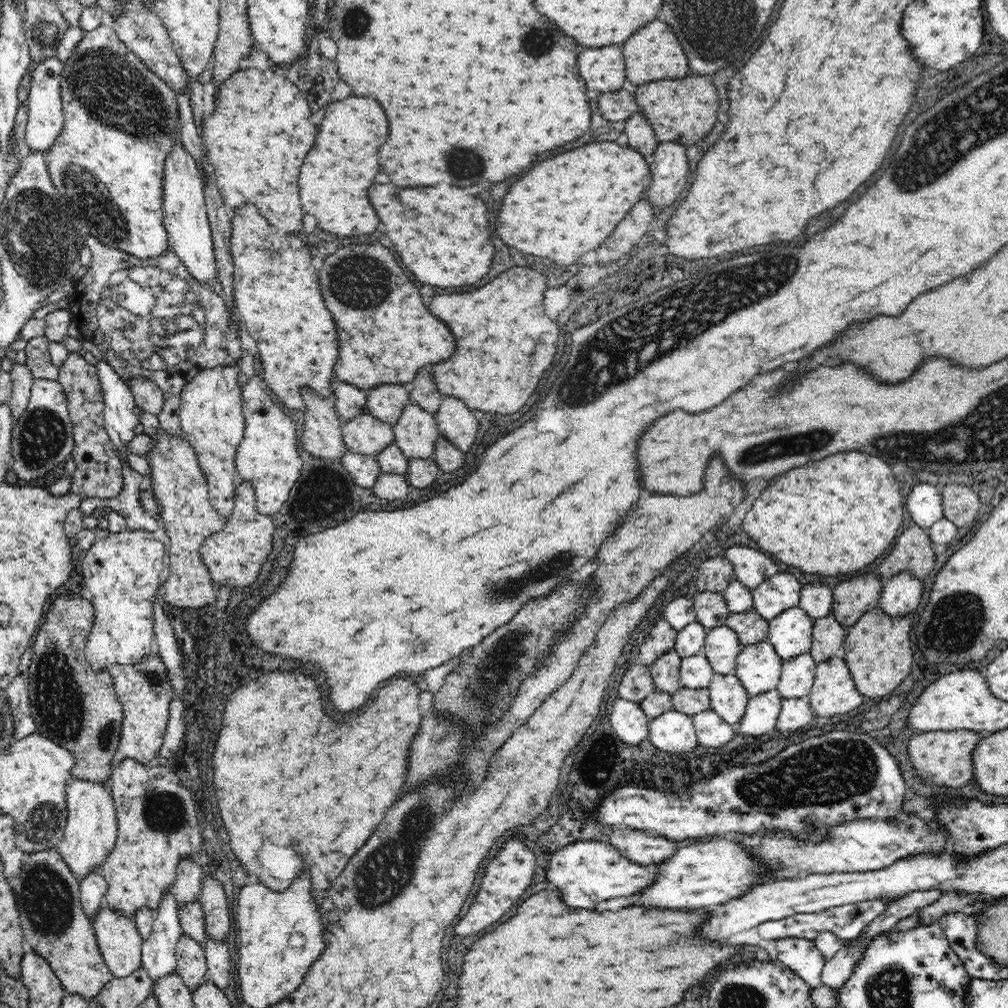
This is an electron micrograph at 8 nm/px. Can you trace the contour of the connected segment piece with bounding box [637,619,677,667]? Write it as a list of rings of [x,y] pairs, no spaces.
[[[664,619],[658,621],[649,634],[645,637],[644,643],[640,646],[637,660],[640,664],[650,666],[660,656],[664,656],[668,650],[675,647],[677,630],[674,630]]]

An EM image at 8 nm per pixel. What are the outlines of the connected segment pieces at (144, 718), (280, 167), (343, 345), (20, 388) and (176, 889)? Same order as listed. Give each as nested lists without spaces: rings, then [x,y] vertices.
[[[150,652],[144,660],[137,661],[136,664],[112,664],[109,671],[124,713],[120,742],[112,758],[113,766],[120,764],[125,757],[146,764],[162,746],[171,700],[175,695],[170,676],[167,675],[167,667],[160,659],[160,654],[152,655]]]
[[[272,69],[240,70],[228,76],[220,84],[218,100],[215,100],[216,110],[212,118],[206,118],[202,128],[202,142],[206,142],[206,155],[210,162],[218,168],[214,176],[215,184],[226,204],[234,208],[252,204],[258,207],[260,214],[265,218],[267,225],[279,229],[279,235],[294,233],[300,234],[304,212],[300,208],[300,192],[298,192],[298,174],[300,166],[314,144],[316,128],[310,122],[310,106],[302,91],[290,79]]]
[[[352,244],[330,254],[320,270],[320,288],[338,322],[340,360],[334,374],[341,382],[366,392],[377,388],[376,384],[408,387],[420,368],[448,360],[456,350],[448,326],[428,312],[416,286],[386,246]]]
[[[14,364],[10,373],[12,374],[12,398],[8,405],[13,417],[13,426],[16,426],[16,422],[20,420],[30,401],[35,377],[25,364]]]
[[[187,857],[178,864],[175,882],[170,893],[176,897],[179,907],[199,901],[201,882],[204,878],[197,860]]]

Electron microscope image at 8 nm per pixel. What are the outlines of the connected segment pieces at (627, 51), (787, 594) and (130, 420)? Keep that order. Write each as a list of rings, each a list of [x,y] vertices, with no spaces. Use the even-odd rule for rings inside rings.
[[[654,20],[640,28],[632,38],[628,38],[622,46],[624,55],[625,75],[628,86],[636,87],[640,84],[648,84],[654,80],[670,80],[686,77],[689,69],[687,54],[683,46],[676,40],[674,32],[668,28],[668,24]]]
[[[776,573],[774,576],[764,580],[758,588],[751,589],[753,608],[767,621],[770,621],[781,612],[784,612],[785,609],[799,606],[801,588],[800,582],[792,573]]]
[[[98,361],[95,368],[104,398],[105,430],[113,445],[121,452],[124,462],[127,462],[128,442],[132,442],[132,438],[137,436],[134,429],[139,425],[139,418],[134,413],[134,396],[124,384],[125,380],[106,361]]]

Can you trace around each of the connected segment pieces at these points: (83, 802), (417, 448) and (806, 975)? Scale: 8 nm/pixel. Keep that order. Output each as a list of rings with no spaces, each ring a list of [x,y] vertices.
[[[71,776],[66,782],[67,823],[64,835],[56,847],[64,863],[76,879],[97,872],[112,853],[117,840],[117,816],[115,804],[108,787],[103,781]]]
[[[412,402],[404,406],[392,432],[394,443],[408,459],[431,458],[434,442],[441,436],[436,417]]]
[[[788,937],[776,939],[775,944],[778,960],[791,968],[810,988],[815,989],[821,985],[825,958],[813,940]]]

